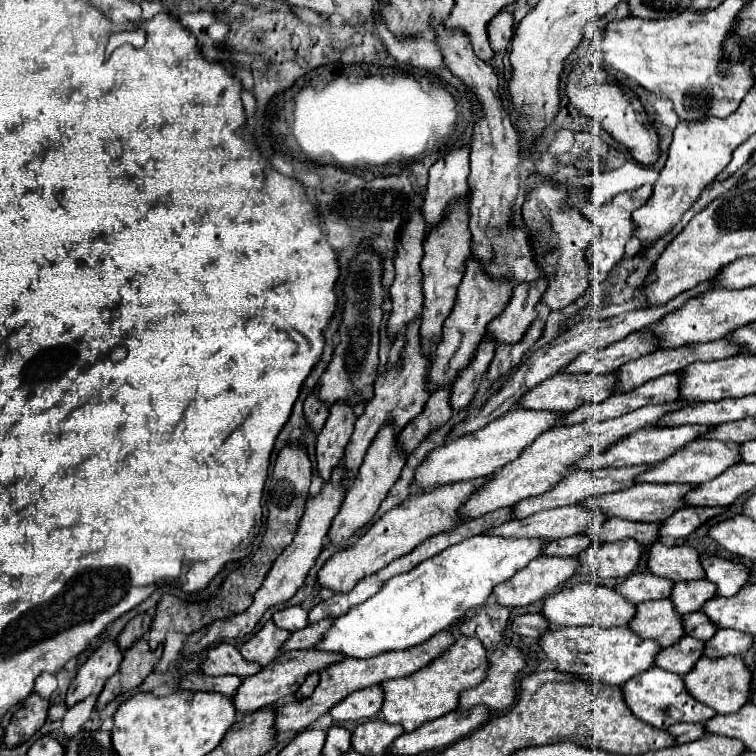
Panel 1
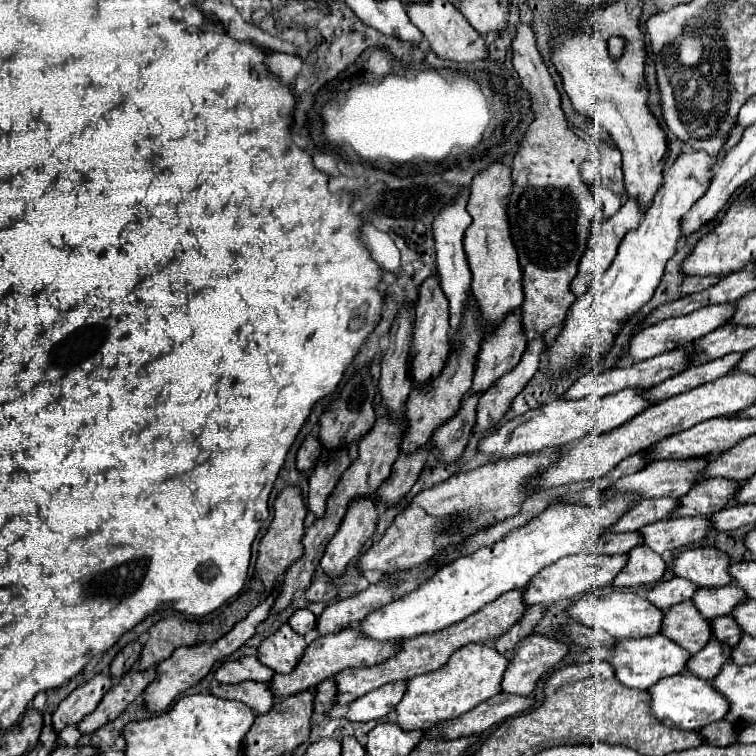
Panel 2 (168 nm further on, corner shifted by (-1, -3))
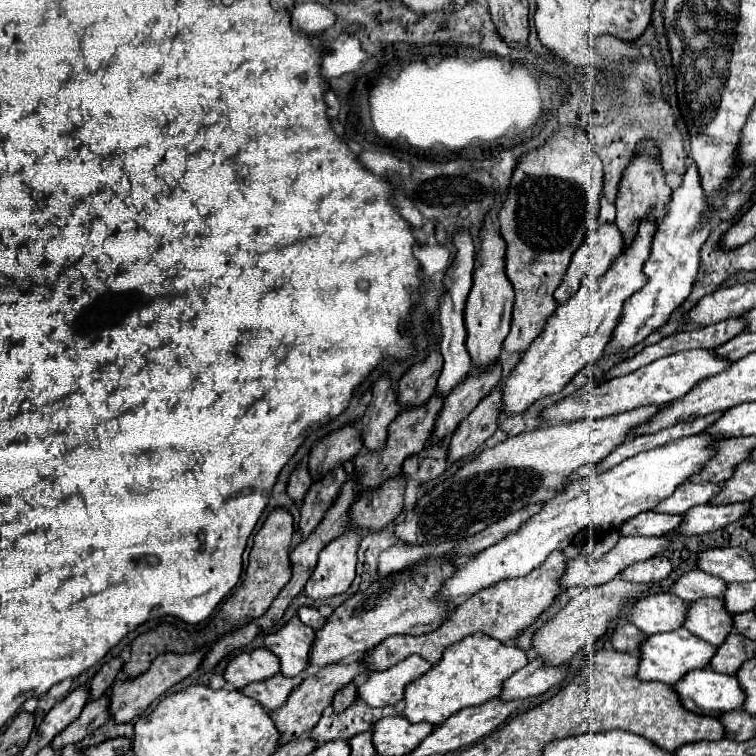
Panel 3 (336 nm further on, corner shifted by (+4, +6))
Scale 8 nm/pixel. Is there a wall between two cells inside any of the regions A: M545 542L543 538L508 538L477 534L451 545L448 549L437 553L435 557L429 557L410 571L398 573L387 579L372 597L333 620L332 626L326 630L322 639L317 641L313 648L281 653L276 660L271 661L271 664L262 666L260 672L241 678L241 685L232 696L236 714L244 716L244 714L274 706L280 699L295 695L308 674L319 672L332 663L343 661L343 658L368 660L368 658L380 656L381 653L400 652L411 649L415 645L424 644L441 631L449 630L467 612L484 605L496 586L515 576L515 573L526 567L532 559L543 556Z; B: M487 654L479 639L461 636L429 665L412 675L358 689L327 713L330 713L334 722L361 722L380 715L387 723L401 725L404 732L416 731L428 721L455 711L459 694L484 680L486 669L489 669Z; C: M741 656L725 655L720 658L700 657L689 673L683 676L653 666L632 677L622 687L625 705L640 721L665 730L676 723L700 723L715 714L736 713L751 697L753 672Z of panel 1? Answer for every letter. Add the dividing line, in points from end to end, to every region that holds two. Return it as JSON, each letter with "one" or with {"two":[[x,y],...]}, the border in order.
{"A":{"two":[[312,648],[320,651],[336,652],[343,657]]},"B":{"two":[[379,685],[382,691],[380,714]]},"C":{"two":[[682,676],[682,684],[685,690],[693,698],[706,704],[715,713]]}}

